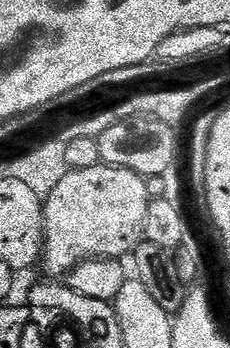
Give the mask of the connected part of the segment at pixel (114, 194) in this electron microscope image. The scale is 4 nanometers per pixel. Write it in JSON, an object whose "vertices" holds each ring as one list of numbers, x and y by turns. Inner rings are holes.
{"vertices":[[97,165,69,169,44,199,42,267,52,274,49,276,67,276,86,259,119,260,135,251,144,239,148,185,147,178,128,168]]}

